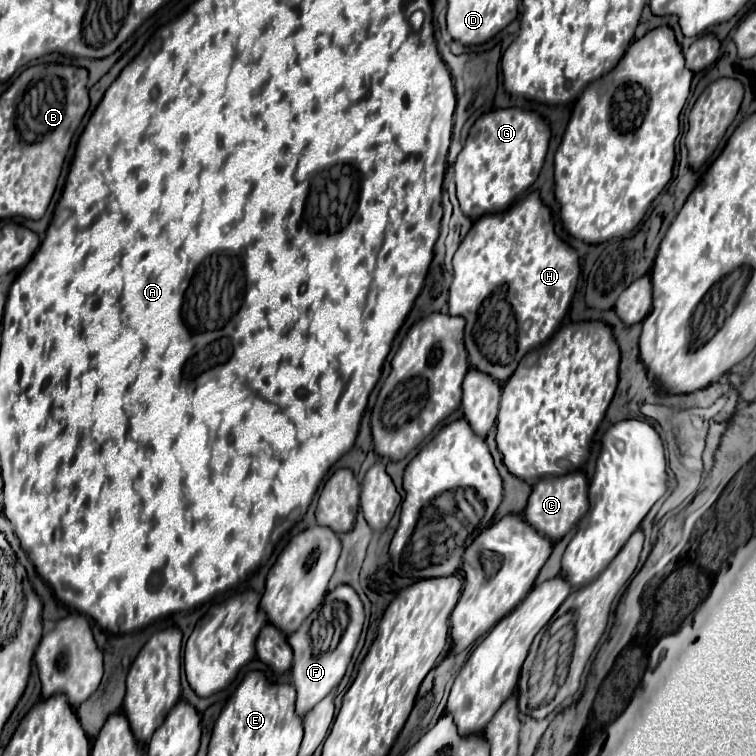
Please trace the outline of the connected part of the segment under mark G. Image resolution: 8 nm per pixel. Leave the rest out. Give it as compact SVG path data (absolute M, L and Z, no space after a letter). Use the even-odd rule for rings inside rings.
M497 108L479 116L453 166L463 214L477 220L483 214L507 210L539 176L549 136L549 122L533 110Z

